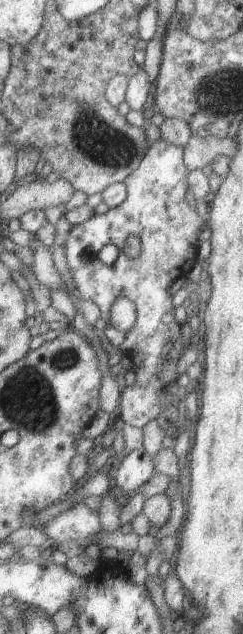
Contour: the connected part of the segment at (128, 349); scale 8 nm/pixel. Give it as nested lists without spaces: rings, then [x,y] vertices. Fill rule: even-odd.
[[[160,137],[151,143],[140,167],[126,179],[128,186],[126,201],[118,207],[109,208],[105,214],[94,214],[94,217],[88,221],[73,226],[64,246],[76,289],[84,299],[92,300],[100,306],[102,319],[107,324],[101,335],[120,351],[120,356],[130,356],[135,363],[136,380],[120,395],[119,424],[127,423],[139,428],[144,427],[148,425],[150,419],[156,419],[164,409],[178,407],[180,401],[162,402],[162,395],[168,395],[168,389],[176,385],[176,361],[182,351],[180,324],[174,319],[174,307],[170,303],[168,289],[174,277],[183,278],[192,269],[196,259],[198,229],[206,223],[198,216],[196,210],[190,209],[190,205],[186,203],[186,175],[188,175],[188,168],[182,161],[182,147]],[[133,235],[139,235],[143,241],[141,256],[136,259],[130,259],[124,253],[124,248],[128,247],[128,239]],[[108,243],[116,245],[119,251],[117,260],[110,265],[103,264],[96,256],[96,253],[100,253],[100,249],[104,249]],[[118,297],[128,298],[136,305],[136,323],[127,332],[118,331],[116,327],[109,325],[110,309]]]

